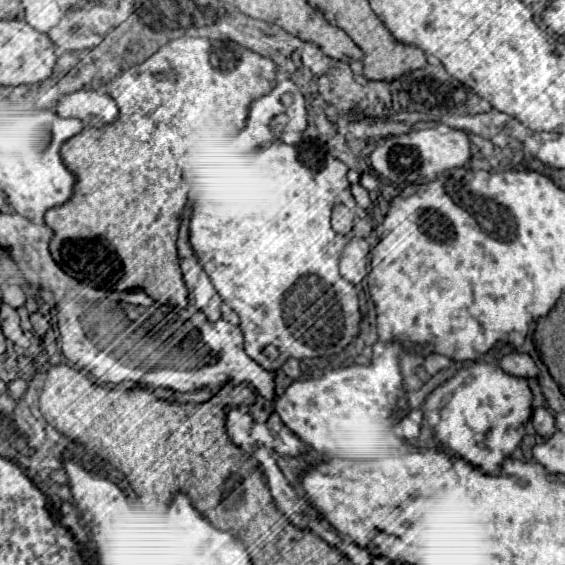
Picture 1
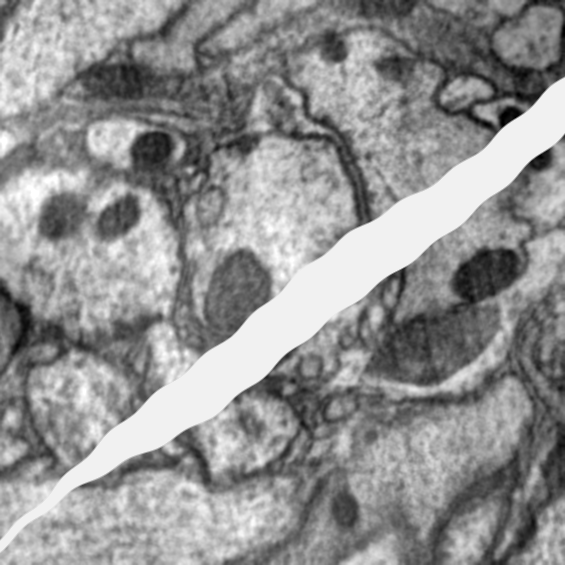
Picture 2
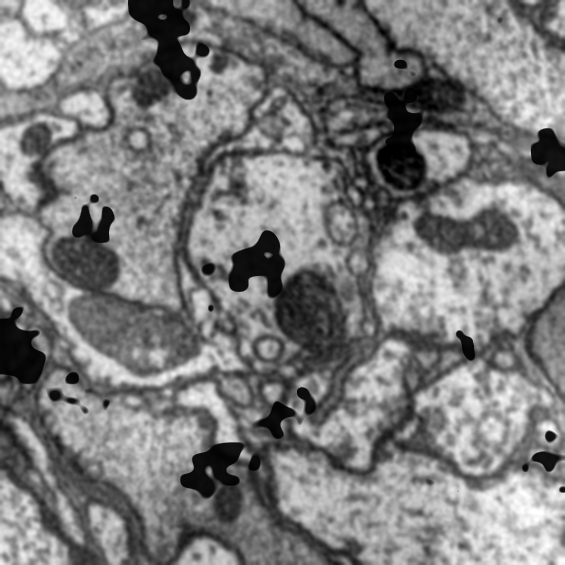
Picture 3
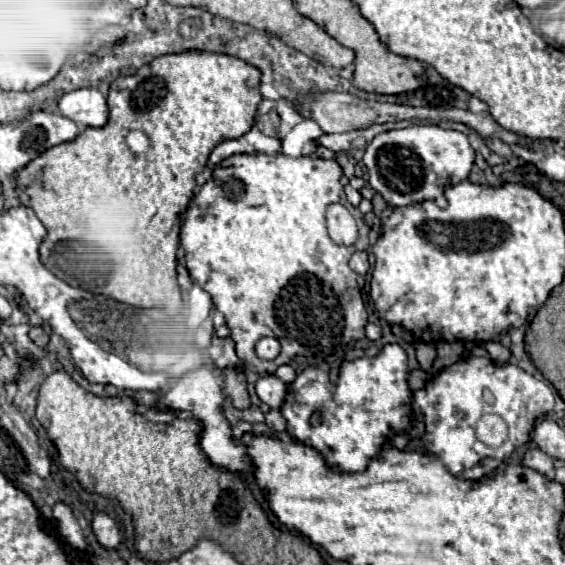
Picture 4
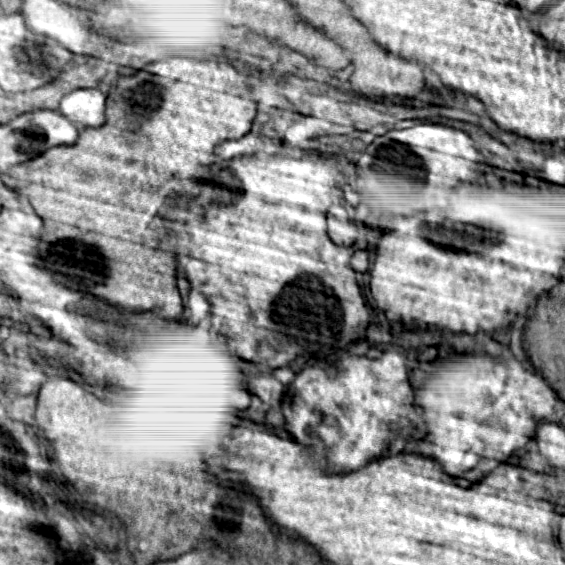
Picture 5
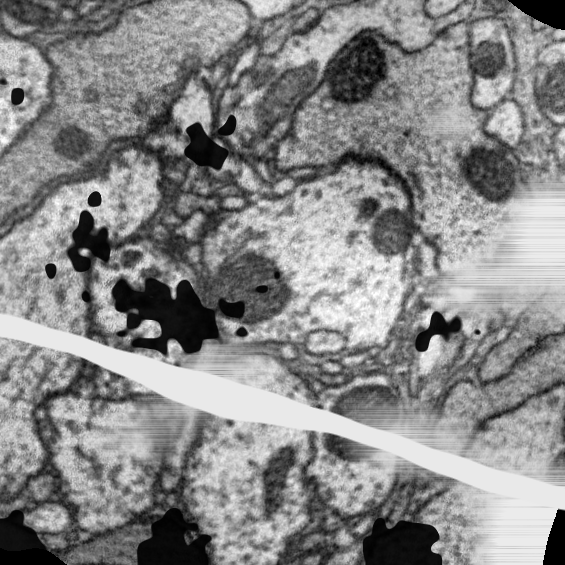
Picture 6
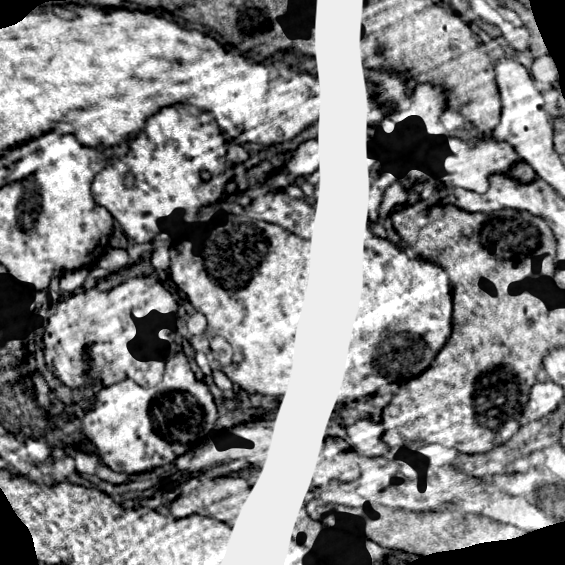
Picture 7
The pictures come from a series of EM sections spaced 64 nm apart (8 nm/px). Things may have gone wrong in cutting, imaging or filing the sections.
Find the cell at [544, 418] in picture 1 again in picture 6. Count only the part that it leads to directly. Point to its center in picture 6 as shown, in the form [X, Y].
[51, 518]

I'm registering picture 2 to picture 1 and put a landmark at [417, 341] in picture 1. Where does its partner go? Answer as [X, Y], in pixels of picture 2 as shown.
[135, 326]

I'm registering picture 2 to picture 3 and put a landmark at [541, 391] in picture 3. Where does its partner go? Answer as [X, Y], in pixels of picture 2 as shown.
[15, 381]

